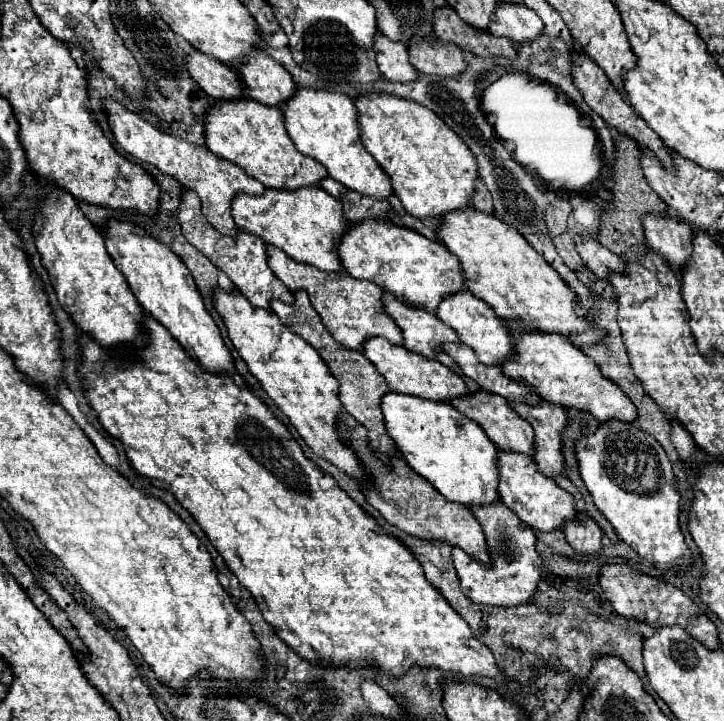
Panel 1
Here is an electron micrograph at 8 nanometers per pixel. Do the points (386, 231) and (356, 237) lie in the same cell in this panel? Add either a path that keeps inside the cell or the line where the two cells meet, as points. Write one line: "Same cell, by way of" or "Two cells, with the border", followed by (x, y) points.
Same cell, by way of (358, 232)

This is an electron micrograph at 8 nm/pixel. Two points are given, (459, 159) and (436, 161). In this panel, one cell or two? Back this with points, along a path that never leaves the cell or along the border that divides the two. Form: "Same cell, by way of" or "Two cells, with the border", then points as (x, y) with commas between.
Same cell, by way of (446, 159)

